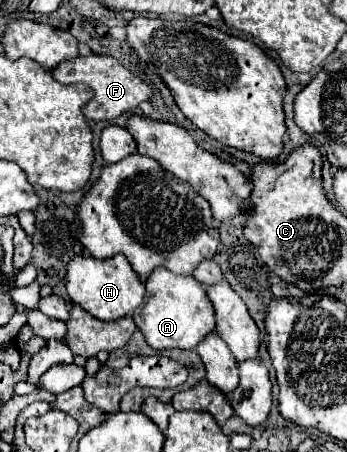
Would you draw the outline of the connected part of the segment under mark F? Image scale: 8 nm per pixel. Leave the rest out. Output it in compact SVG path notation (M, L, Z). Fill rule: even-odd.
M91 54L91 56L79 56L75 60L63 62L53 70L53 78L61 84L75 84L75 82L83 82L87 86L91 86L91 90L95 92L95 98L83 108L83 114L89 120L115 120L121 114L135 110L141 102L151 100L151 88L137 78L135 74L131 74L121 62L117 62L111 56L99 56L99 54Z

